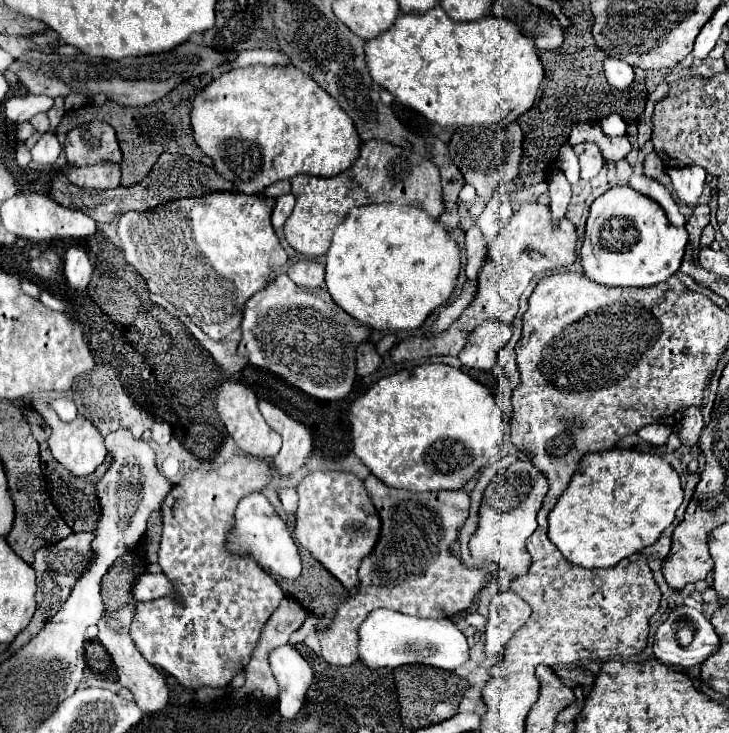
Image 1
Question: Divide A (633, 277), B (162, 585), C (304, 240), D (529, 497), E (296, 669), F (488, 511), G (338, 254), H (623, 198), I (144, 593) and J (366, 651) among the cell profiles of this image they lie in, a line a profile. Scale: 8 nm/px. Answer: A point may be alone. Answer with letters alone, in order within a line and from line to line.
A H
B I
C
D F
E
G
J

